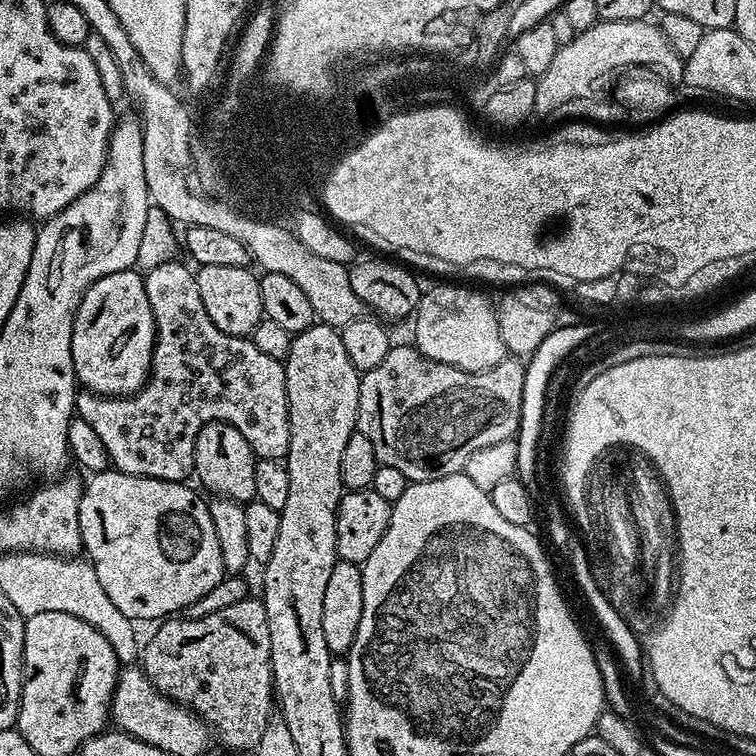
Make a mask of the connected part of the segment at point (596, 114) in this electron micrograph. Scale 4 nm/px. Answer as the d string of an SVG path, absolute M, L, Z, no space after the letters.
M644 18L627 19L601 19L585 32L576 33L572 42L556 49L554 62L536 80L537 117L549 116L556 120L552 122L595 122L612 126L608 124L632 116L636 123L633 125L644 126L677 107L680 88L685 87L684 60L666 42L655 23L647 24L649 21Z

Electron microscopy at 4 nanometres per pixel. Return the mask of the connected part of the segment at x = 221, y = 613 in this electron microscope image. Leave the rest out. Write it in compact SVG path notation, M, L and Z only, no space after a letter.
M249 598L197 620L168 618L157 628L160 629L146 640L142 648L142 667L148 681L163 696L177 700L204 719L219 743L221 740L236 752L251 753L255 750L258 742L262 742L266 722L274 715L270 626L263 599Z

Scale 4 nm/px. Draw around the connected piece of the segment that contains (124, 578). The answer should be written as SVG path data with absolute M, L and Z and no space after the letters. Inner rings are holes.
M109 470L106 472L97 472L87 477L84 484L84 493L80 499L80 505L78 506L78 526L80 527L80 542L83 551L86 553L87 559L90 561L92 568L98 574L98 582L102 582L102 590L106 590L107 596L110 598L110 602L114 602L114 606L118 606L118 610L122 610L122 614L126 614L126 618L130 618L133 622L141 622L140 620L156 620L155 622L163 621L165 618L171 617L173 614L180 614L185 611L192 603L197 602L203 595L210 593L210 590L218 586L221 579L226 575L224 567L222 566L222 550L218 550L218 537L214 534L214 522L210 522L210 510L208 509L205 497L200 497L201 493L197 491L195 487L187 488L187 483L178 480L159 480L158 478L146 478L145 476L127 476L124 472L117 472L115 470Z

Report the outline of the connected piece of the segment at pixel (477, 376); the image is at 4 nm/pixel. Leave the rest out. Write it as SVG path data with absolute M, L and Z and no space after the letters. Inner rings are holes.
M397 343L374 370L360 377L357 429L370 438L377 461L402 470L409 482L437 480L463 472L466 462L478 450L517 435L522 418L525 365L512 359L506 358L485 372L467 372L426 358L411 343Z

